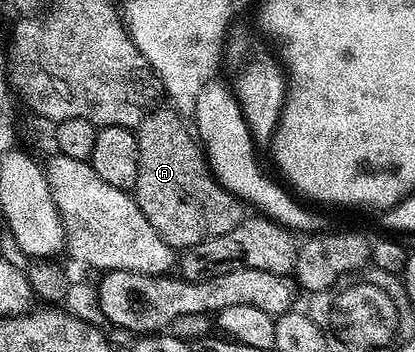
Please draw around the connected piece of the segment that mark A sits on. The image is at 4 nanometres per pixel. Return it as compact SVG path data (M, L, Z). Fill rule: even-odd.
M171 108L152 110L137 127L139 163L137 184L133 191L134 200L141 208L145 220L153 224L161 240L179 252L201 244L213 236L225 236L225 232L233 232L233 228L240 226L245 217L244 203L216 180L202 145L197 141L196 135L190 129L187 131L187 128L188 123L180 119Z

